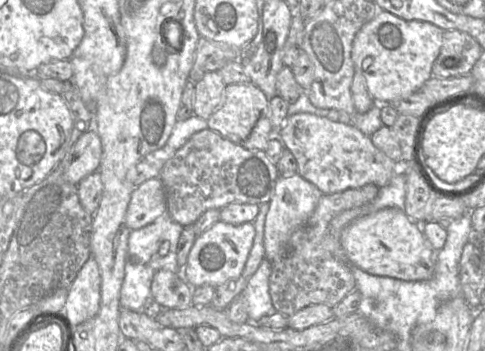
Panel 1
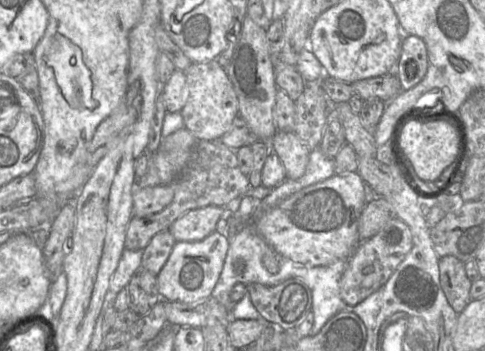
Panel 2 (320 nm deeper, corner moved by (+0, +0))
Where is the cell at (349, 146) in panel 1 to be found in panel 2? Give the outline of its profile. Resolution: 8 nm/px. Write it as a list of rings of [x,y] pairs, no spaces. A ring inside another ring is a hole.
[[[277,131],[272,138],[272,152],[282,162],[286,179],[300,178],[306,170],[310,150],[293,131]]]

